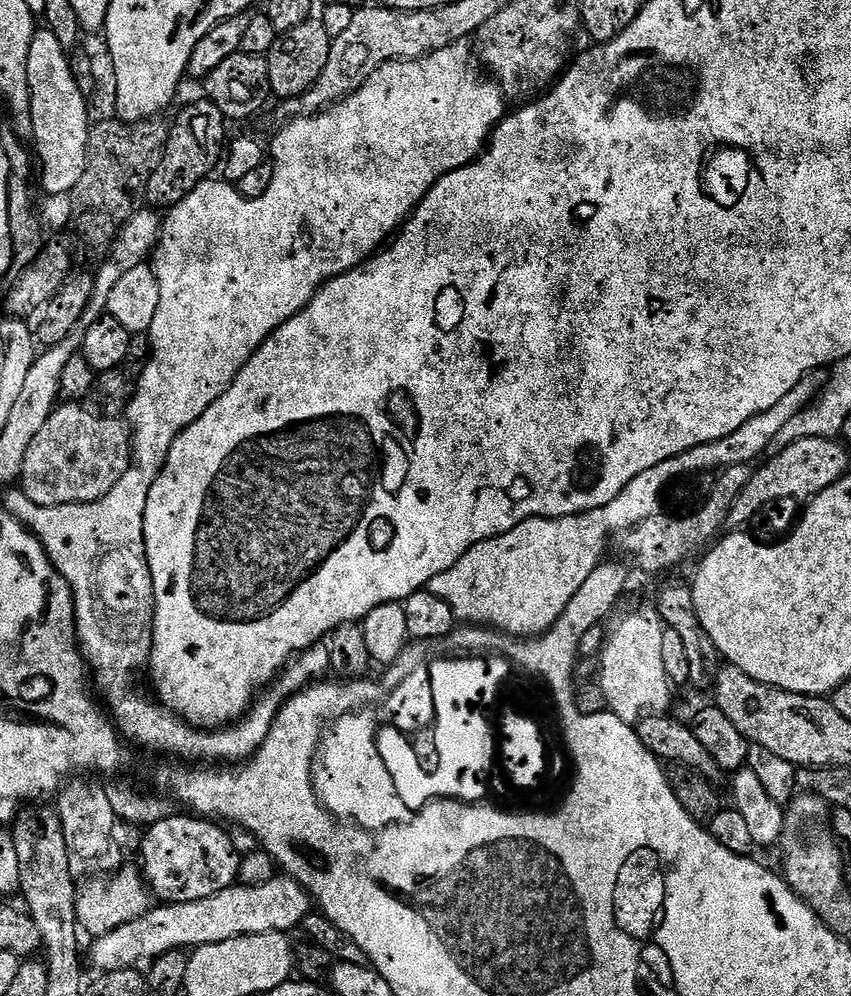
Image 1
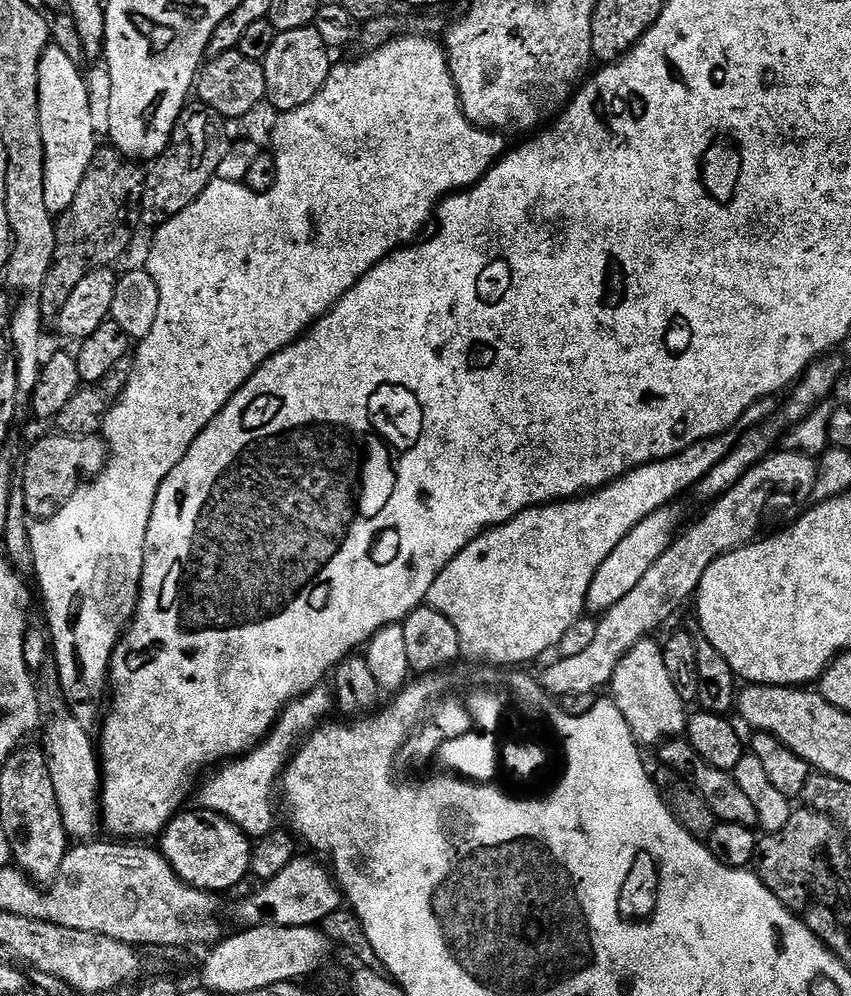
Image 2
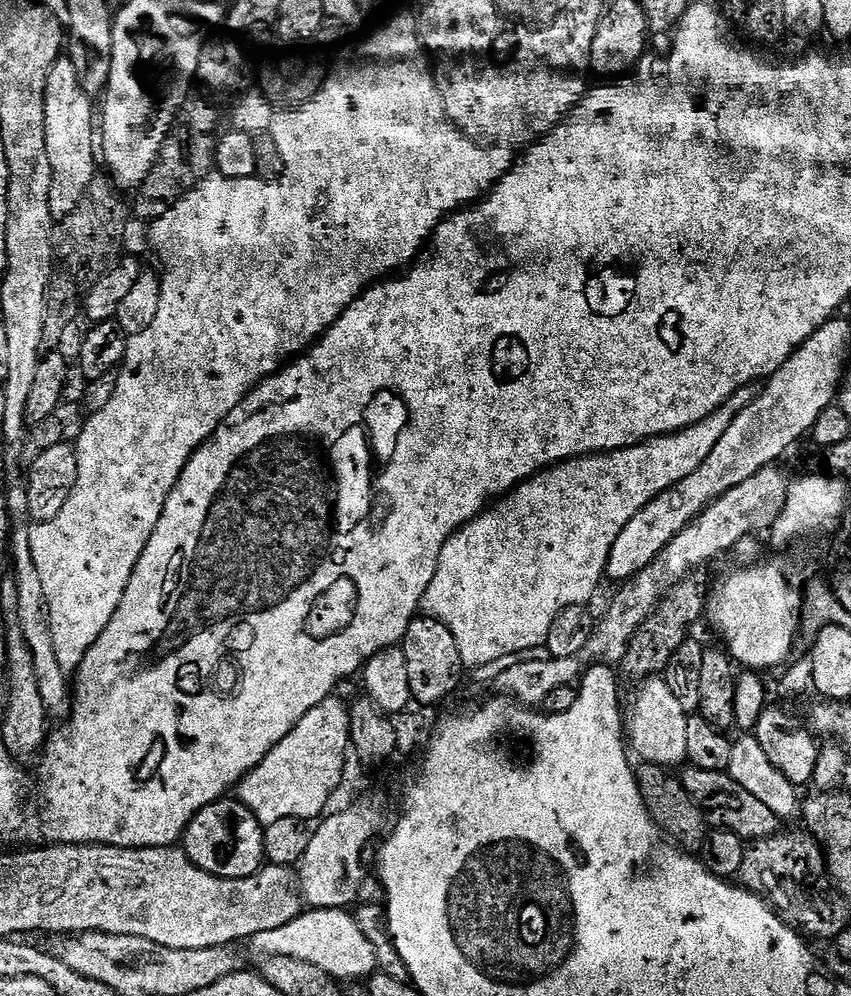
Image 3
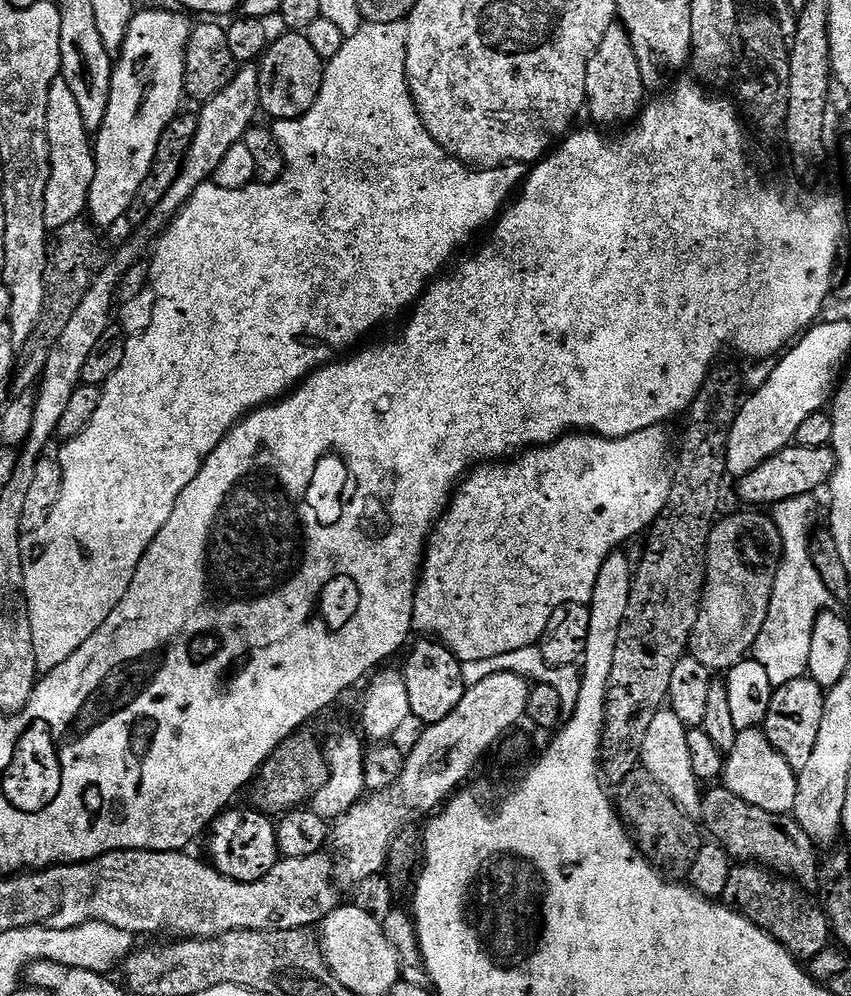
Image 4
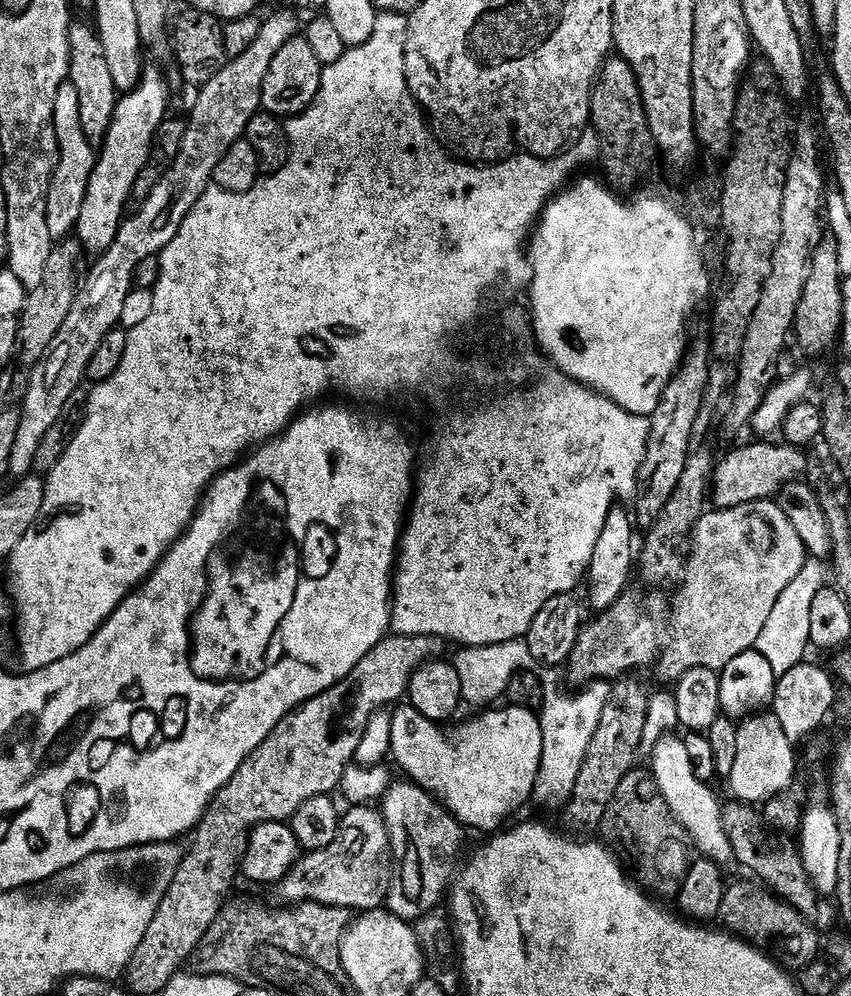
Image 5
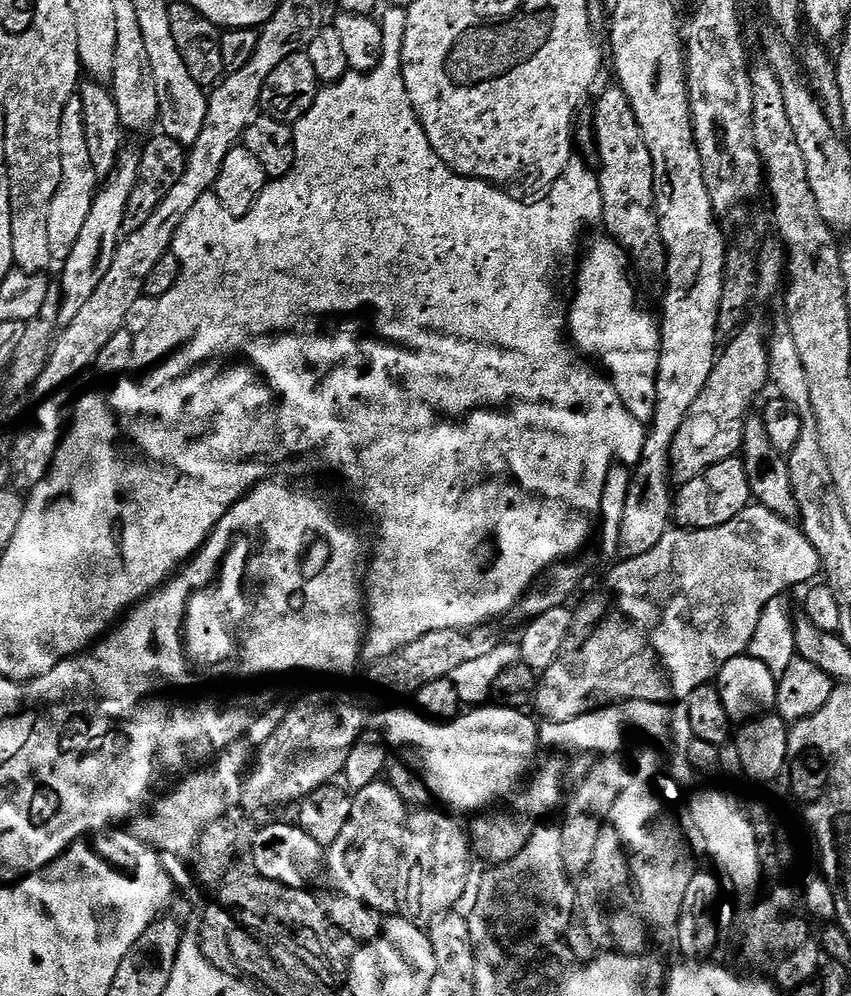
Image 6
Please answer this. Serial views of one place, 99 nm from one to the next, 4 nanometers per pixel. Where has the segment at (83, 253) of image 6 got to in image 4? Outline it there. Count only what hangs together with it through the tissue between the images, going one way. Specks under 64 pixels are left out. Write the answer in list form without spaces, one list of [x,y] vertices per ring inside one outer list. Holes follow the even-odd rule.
[[[164,8],[137,11],[130,22],[124,47],[119,51],[114,64],[110,106],[106,106],[106,118],[94,136],[96,169],[86,212],[92,222],[101,229],[107,230],[111,224],[118,223],[131,208],[134,208],[138,190],[142,182],[146,182],[146,174],[150,174],[154,154],[158,154],[158,142],[166,126],[170,126],[173,118],[179,116],[182,111],[180,103],[183,102],[184,96],[186,97],[188,42],[193,31],[193,21],[188,21],[180,12],[167,12]]]

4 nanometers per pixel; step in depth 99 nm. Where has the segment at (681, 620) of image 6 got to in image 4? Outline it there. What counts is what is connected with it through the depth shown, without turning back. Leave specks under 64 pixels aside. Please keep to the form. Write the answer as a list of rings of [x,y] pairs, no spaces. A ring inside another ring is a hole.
[[[744,510],[748,512],[740,512],[737,516],[728,516],[717,519],[716,523],[712,525],[712,533],[708,539],[708,581],[704,583],[704,595],[700,602],[700,613],[698,614],[698,622],[692,631],[692,642],[690,645],[691,651],[700,659],[706,667],[711,670],[727,670],[732,668],[735,664],[740,663],[755,649],[756,639],[758,634],[762,634],[762,626],[766,622],[766,614],[770,610],[770,598],[774,590],[774,582],[776,581],[776,572],[780,569],[780,561],[782,559],[782,545],[780,542],[780,527],[772,521],[771,515],[765,514],[760,510]]]

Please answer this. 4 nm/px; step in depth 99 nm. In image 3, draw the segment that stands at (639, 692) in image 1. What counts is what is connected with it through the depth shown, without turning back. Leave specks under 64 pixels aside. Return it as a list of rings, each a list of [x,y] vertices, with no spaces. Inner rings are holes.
[[[648,678],[643,681],[644,684],[640,688],[640,693],[636,696],[636,701],[632,704],[632,716],[630,712],[630,719],[627,721],[626,724],[626,736],[627,739],[630,741],[630,748],[633,753],[636,752],[641,757],[639,758],[643,763],[646,764],[661,764],[663,768],[671,769],[673,767],[672,764],[680,764],[683,765],[685,761],[688,760],[688,751],[686,750],[686,726],[688,725],[688,718],[689,718],[689,712],[687,712],[686,709],[683,708],[682,702],[680,701],[679,697],[676,696],[675,690],[672,688],[671,683],[667,679],[664,678]]]

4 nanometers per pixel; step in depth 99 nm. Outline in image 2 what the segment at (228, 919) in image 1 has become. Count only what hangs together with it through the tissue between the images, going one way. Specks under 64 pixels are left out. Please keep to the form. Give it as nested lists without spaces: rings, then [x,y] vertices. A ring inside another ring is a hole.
[[[297,856],[281,874],[265,881],[256,892],[244,899],[238,914],[250,926],[268,919],[269,923],[288,926],[315,927],[344,904],[344,892],[337,877],[324,865],[316,866],[312,858]]]

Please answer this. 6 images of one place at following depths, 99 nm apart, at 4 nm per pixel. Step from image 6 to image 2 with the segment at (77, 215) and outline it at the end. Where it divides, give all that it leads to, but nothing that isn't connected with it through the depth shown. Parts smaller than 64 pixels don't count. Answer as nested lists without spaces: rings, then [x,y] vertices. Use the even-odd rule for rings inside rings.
[[[50,46],[42,54],[42,62],[38,66],[38,114],[42,122],[42,142],[46,158],[46,206],[53,214],[65,212],[78,195],[78,186],[82,186],[82,178],[86,178],[86,170],[90,170],[90,162],[96,157],[98,141],[96,141],[96,120],[92,117],[92,96],[88,93],[88,84],[80,73],[78,65],[64,48]]]

